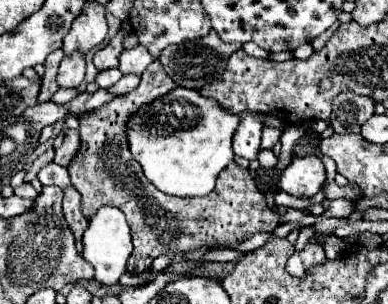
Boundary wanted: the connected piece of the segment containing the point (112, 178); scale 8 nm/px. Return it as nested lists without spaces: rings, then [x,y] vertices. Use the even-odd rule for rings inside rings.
[[[155,59],[141,75],[141,83],[137,85],[137,89],[133,89],[129,95],[115,97],[103,107],[79,117],[81,147],[69,163],[71,185],[83,197],[81,211],[87,219],[105,205],[113,205],[125,213],[135,245],[133,255],[127,261],[127,271],[131,275],[147,271],[153,259],[167,251],[193,251],[205,243],[209,247],[233,247],[259,231],[273,231],[279,225],[279,217],[267,207],[267,201],[255,187],[249,171],[239,167],[237,163],[229,163],[221,171],[217,189],[207,197],[179,199],[161,193],[141,173],[141,165],[137,165],[137,161],[129,153],[127,121],[133,117],[133,113],[153,103],[157,97],[173,91],[175,87],[177,85],[173,85],[173,81],[161,69],[159,59]]]

